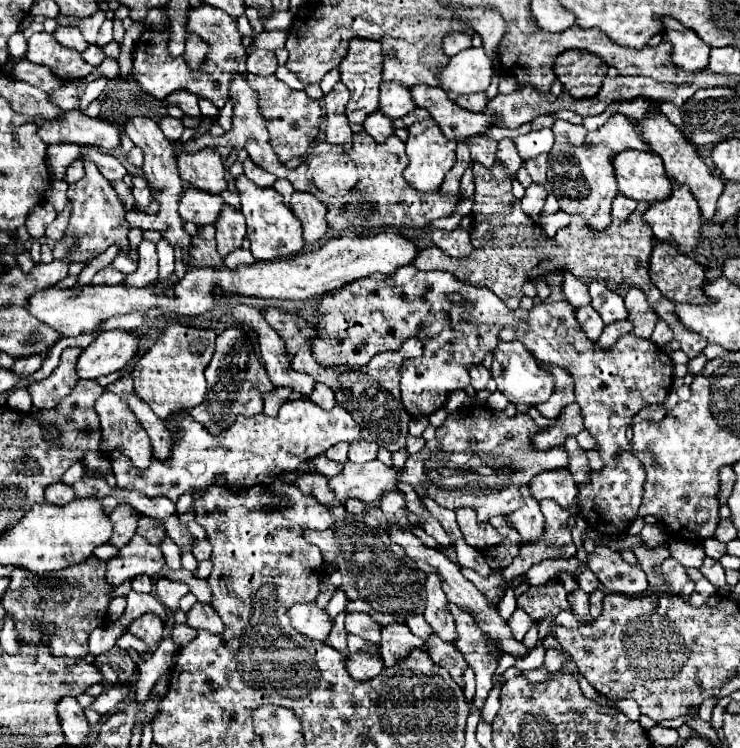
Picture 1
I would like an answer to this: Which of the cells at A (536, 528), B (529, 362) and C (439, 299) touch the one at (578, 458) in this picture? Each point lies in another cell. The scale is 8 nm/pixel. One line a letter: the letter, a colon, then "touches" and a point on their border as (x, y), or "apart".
A: apart
B: apart
C: touches (589, 480)

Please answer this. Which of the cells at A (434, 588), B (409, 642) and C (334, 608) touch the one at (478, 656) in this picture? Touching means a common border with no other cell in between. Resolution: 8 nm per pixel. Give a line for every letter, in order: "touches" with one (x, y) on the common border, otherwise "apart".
A: touches (454, 622)
B: apart
C: apart

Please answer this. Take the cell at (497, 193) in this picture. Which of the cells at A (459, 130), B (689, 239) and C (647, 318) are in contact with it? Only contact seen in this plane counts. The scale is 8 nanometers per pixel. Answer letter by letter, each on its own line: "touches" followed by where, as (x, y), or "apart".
A: apart
B: touches (648, 224)
C: touches (647, 300)

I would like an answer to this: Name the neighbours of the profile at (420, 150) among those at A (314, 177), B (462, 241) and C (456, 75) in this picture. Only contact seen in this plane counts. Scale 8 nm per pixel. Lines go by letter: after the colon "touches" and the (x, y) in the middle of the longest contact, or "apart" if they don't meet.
A: touches (408, 182)
B: apart
C: apart

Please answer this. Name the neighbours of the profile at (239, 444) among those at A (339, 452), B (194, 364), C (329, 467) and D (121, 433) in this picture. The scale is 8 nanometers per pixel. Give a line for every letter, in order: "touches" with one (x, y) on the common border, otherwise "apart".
A: touches (334, 444)
B: touches (176, 413)
C: touches (314, 457)
D: touches (130, 460)

